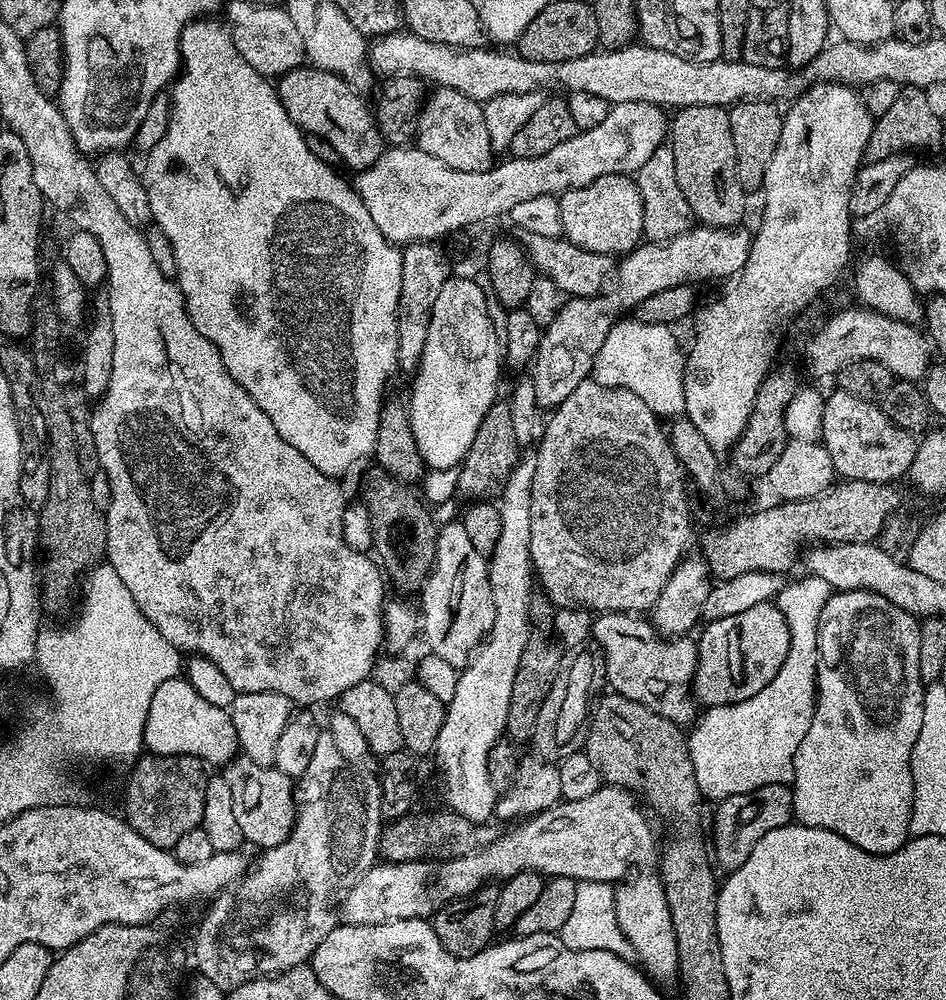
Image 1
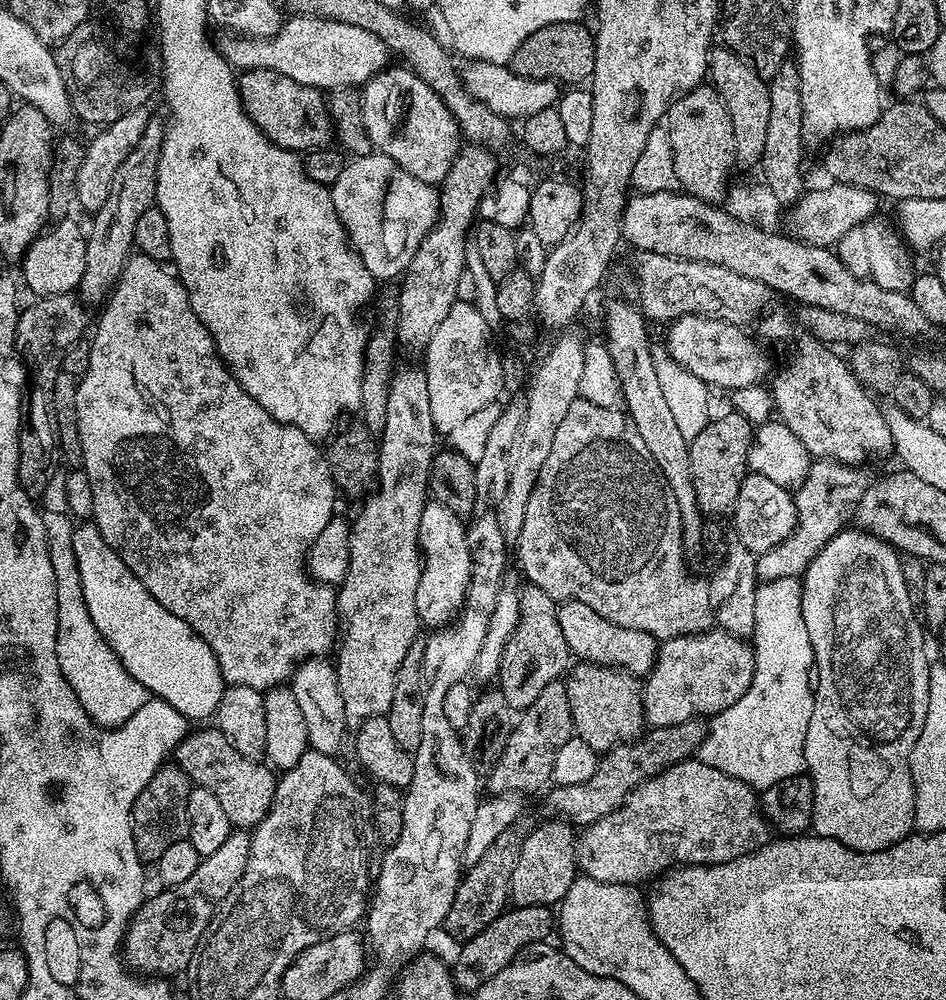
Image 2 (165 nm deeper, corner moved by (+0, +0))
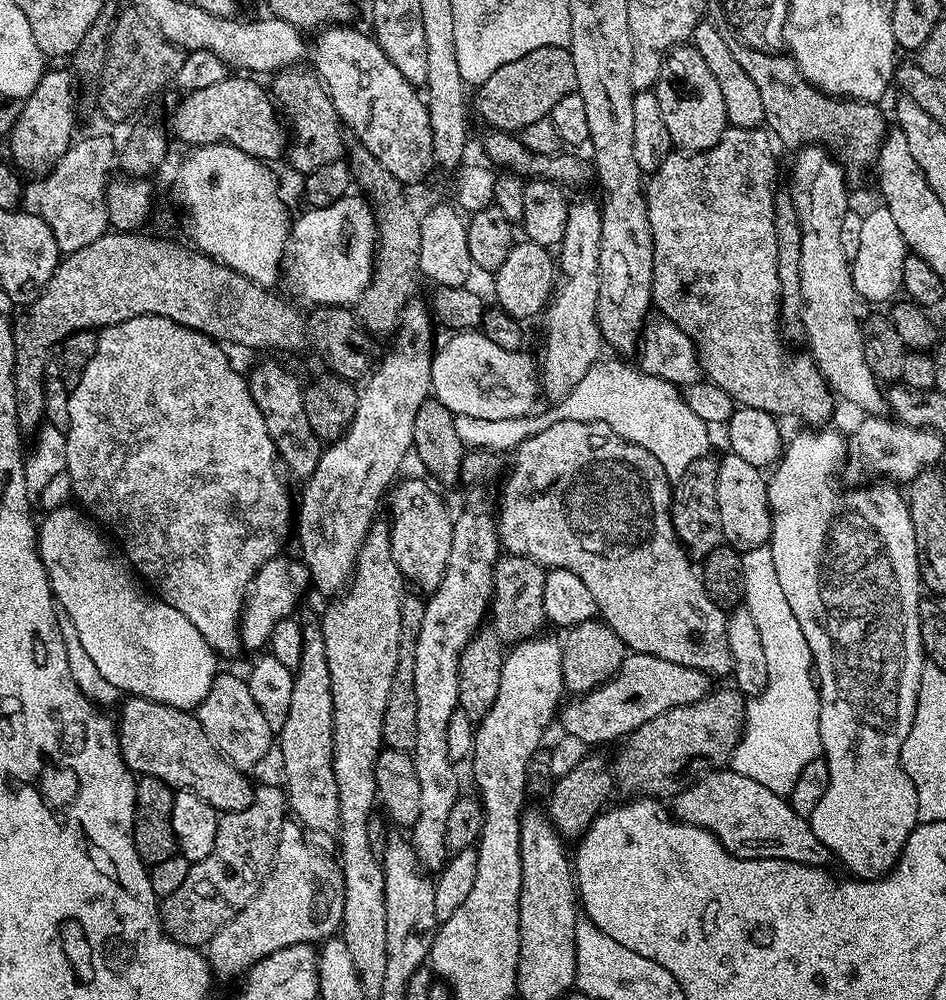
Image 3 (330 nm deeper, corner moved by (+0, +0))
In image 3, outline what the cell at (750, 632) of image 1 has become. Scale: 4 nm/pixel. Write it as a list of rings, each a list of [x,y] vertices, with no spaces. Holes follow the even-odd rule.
[[[632,652],[625,655],[622,666],[612,679],[600,684],[593,692],[583,693],[579,698],[565,703],[558,712],[558,724],[565,733],[580,738],[587,746],[608,744],[611,740],[619,741],[627,738],[631,732],[638,730],[642,722],[650,722],[650,718],[658,718],[666,710],[674,706],[686,706],[690,702],[698,702],[710,691],[710,677],[706,672],[699,672],[690,666],[678,666],[678,662],[666,662],[666,658],[658,658],[654,654]]]

